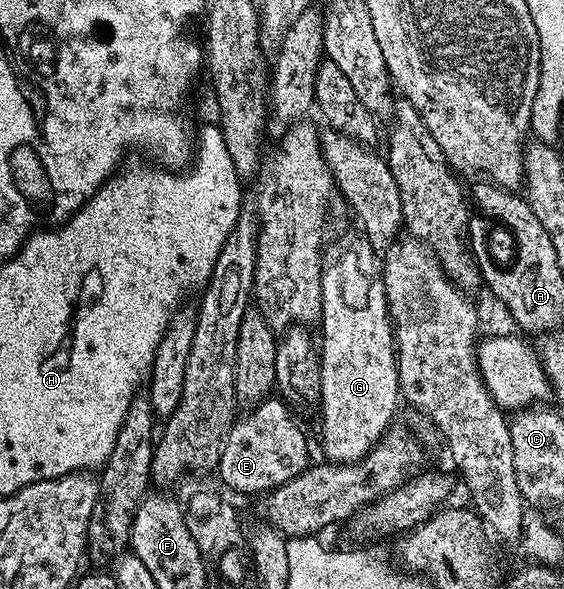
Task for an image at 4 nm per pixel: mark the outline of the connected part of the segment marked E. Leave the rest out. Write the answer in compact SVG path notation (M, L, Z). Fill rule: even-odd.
M270 396L235 420L221 452L217 474L220 483L239 494L262 494L289 483L311 464L307 440L289 412L290 407L277 396Z

